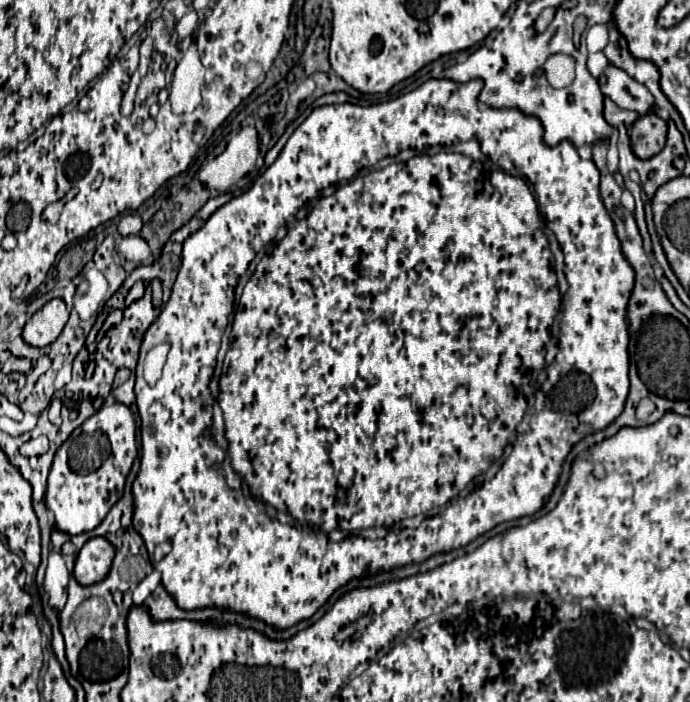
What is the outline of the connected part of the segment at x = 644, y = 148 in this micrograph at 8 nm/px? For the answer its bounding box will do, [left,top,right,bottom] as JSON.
[630,113,666,159]

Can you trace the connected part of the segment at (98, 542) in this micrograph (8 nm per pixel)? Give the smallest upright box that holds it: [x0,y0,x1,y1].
[74,537,114,587]

